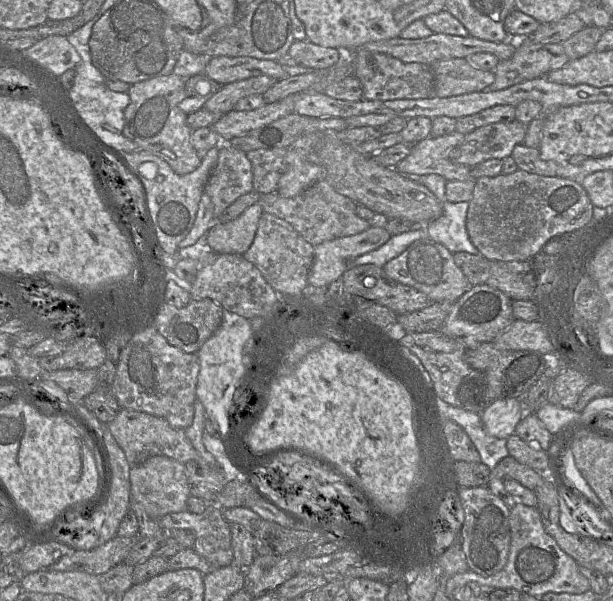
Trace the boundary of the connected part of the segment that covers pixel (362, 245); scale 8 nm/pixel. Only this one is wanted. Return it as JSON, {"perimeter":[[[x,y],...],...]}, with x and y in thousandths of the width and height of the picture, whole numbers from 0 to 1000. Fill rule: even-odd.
{"perimeter":[[[615,361],[615,369],[589,388],[525,403],[512,411],[501,471],[527,478],[556,464],[581,428],[617,414],[636,396],[626,379],[626,366]]]}

